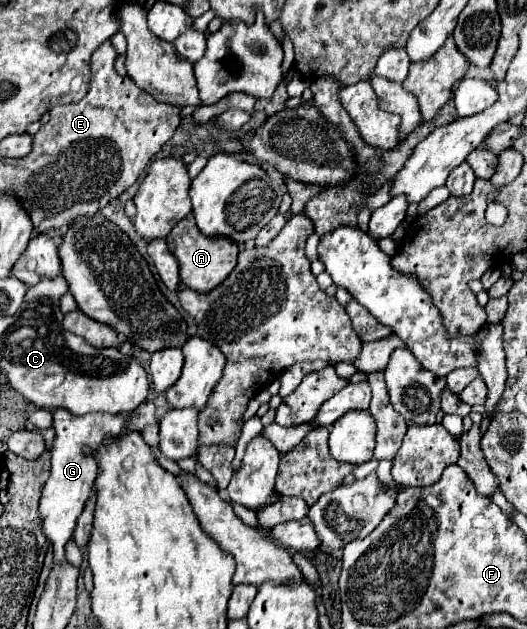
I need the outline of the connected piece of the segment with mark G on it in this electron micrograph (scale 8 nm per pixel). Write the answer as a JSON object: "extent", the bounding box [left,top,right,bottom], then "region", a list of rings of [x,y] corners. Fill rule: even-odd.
{"extent":[40,408,130,562],"region":[[[56,408],[52,428],[56,432],[50,448],[52,456],[52,470],[50,478],[42,490],[42,502],[40,502],[40,514],[42,514],[42,530],[48,536],[48,540],[54,544],[54,562],[64,560],[64,546],[72,538],[72,532],[76,528],[76,520],[82,514],[82,508],[92,492],[94,480],[98,476],[98,462],[94,456],[86,454],[86,448],[92,452],[102,446],[104,438],[118,438],[126,424],[130,420],[130,414],[126,416],[114,416],[106,412],[94,412],[86,416],[74,416],[68,410]]]}

